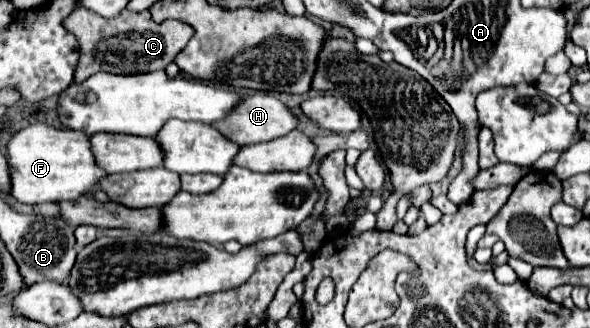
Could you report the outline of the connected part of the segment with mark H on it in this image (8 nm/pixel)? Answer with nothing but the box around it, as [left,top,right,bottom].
[213,94,299,146]

